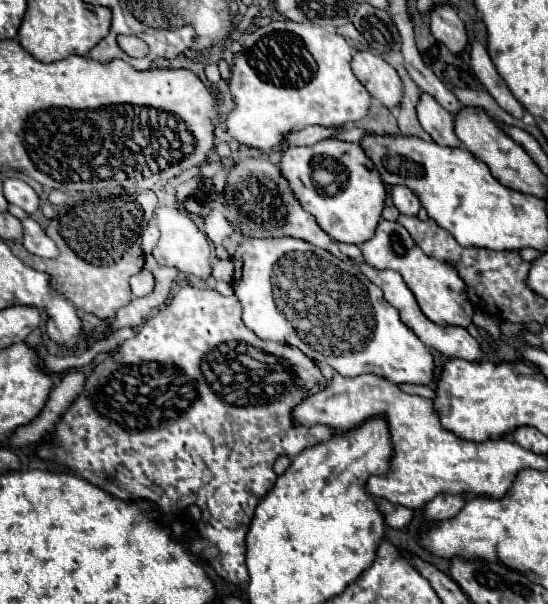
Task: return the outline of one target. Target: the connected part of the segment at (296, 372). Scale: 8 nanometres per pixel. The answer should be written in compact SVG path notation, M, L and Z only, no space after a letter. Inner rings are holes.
M182 284L168 306L164 306L156 316L148 318L134 338L126 340L116 352L112 352L92 370L80 396L58 420L52 440L38 444L36 454L44 460L54 460L70 468L84 480L104 488L116 498L146 498L154 502L160 508L162 520L166 524L170 524L174 520L172 516L178 516L190 504L200 506L202 520L196 524L194 530L188 532L190 550L206 564L210 564L224 580L232 584L244 584L250 580L244 562L246 534L250 530L250 522L254 518L258 502L272 490L278 478L272 464L282 454L294 458L304 448L330 440L334 436L334 430L330 426L298 426L292 418L294 406L298 406L298 402L302 402L310 394L322 390L322 386L326 386L326 378L310 356L302 354L302 350L294 346L262 340L242 322L242 306L236 294L222 296L214 288ZM226 342L246 342L248 346L258 346L268 354L288 360L290 376L246 380L244 386L258 388L230 390L234 394L230 394L228 400L224 396L218 396L202 374L202 360L210 350ZM144 362L158 362L162 368L172 370L150 370L156 364Z

